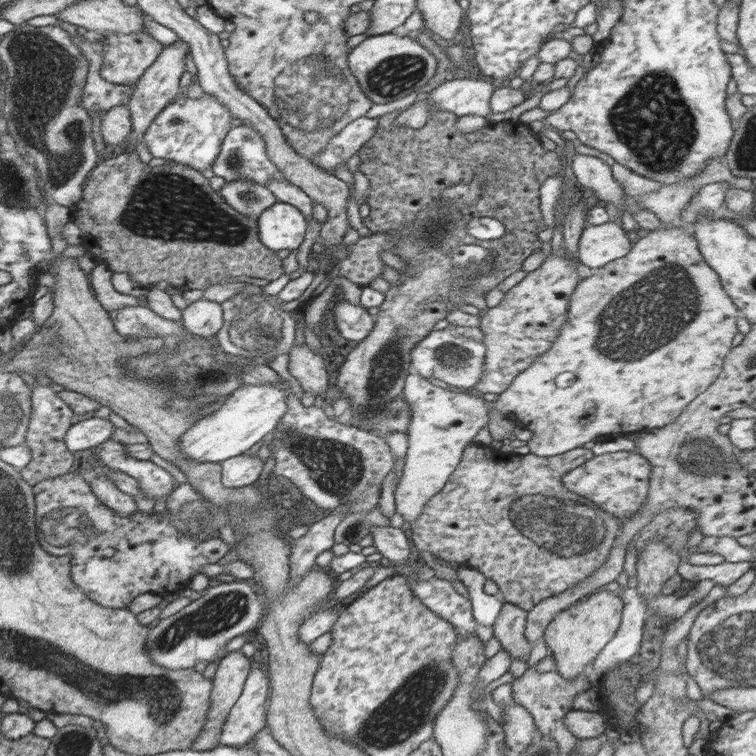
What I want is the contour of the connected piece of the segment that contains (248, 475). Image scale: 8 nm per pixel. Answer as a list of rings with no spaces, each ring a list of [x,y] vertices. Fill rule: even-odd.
[[[265,451],[259,455],[242,454],[221,463],[222,483],[227,488],[241,488],[258,483],[263,470]]]

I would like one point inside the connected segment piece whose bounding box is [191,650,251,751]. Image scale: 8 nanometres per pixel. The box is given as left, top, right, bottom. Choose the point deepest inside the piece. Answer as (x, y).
(233, 668)

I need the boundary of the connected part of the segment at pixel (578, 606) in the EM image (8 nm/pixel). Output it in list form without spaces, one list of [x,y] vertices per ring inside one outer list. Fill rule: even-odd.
[[[594,592],[584,602],[576,602],[550,621],[545,630],[545,644],[554,657],[557,671],[564,678],[579,676],[614,638],[621,623],[623,606],[622,598],[618,598],[614,592]]]

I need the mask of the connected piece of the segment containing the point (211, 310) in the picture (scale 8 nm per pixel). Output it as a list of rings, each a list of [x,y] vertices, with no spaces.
[[[204,298],[189,302],[181,313],[181,322],[185,328],[198,337],[215,336],[224,325],[224,314],[220,303]]]

